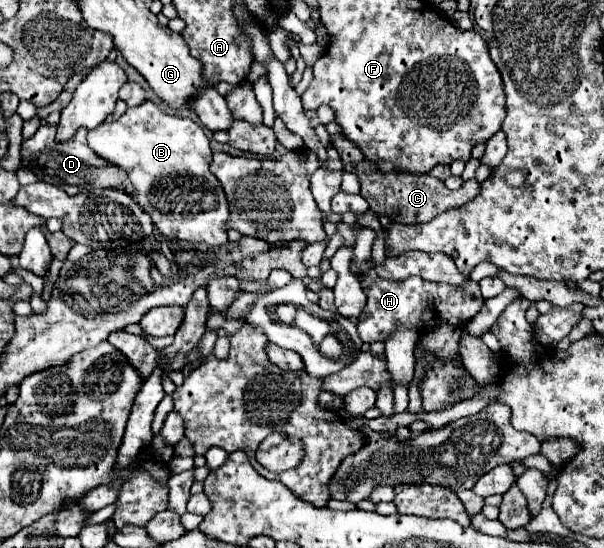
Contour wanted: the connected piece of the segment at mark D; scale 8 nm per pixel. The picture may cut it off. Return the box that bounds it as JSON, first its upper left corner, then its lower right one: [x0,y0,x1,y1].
[21,125,133,195]

